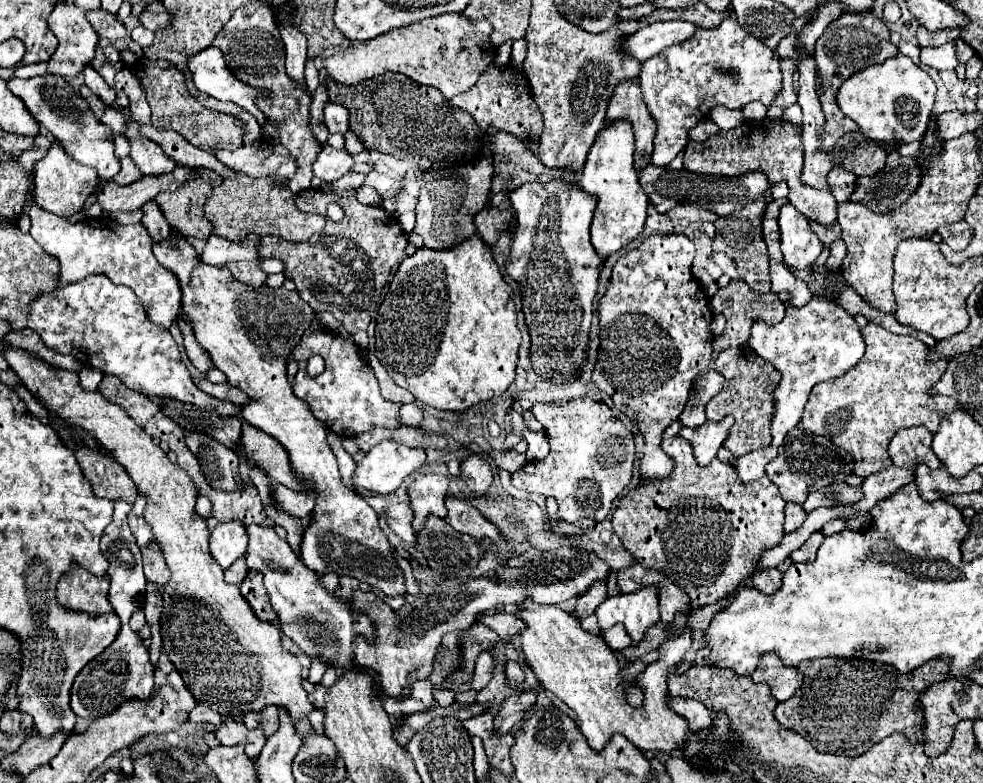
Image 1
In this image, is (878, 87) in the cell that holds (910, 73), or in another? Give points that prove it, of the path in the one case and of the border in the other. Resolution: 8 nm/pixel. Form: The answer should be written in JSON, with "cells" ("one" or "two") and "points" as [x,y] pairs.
{"cells":"one","points":[[893,79]]}

